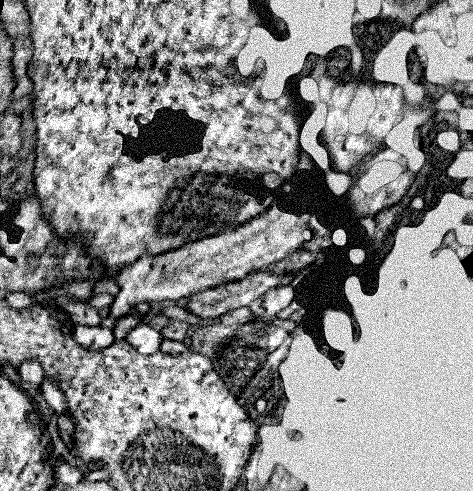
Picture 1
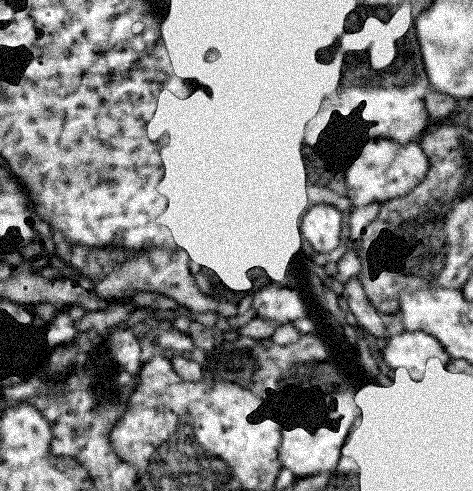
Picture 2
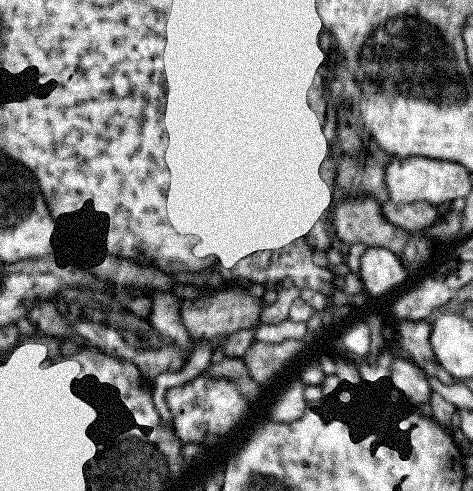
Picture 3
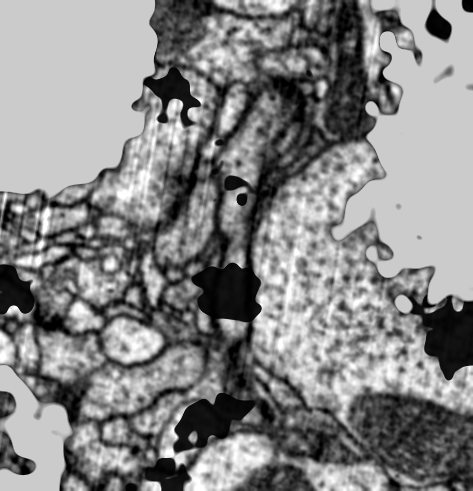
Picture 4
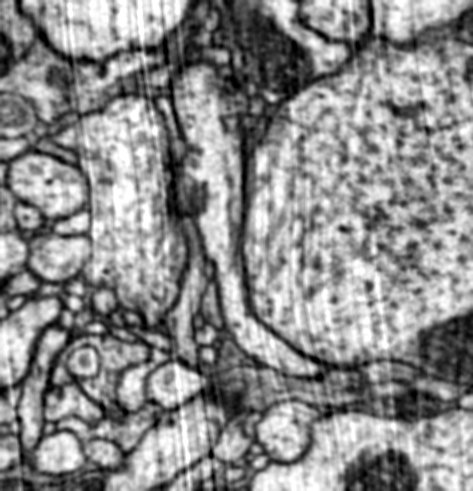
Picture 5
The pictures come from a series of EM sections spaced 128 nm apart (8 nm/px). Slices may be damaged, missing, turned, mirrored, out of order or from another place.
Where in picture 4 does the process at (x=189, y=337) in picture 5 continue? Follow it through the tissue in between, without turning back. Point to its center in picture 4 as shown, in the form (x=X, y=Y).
(x=183, y=237)

